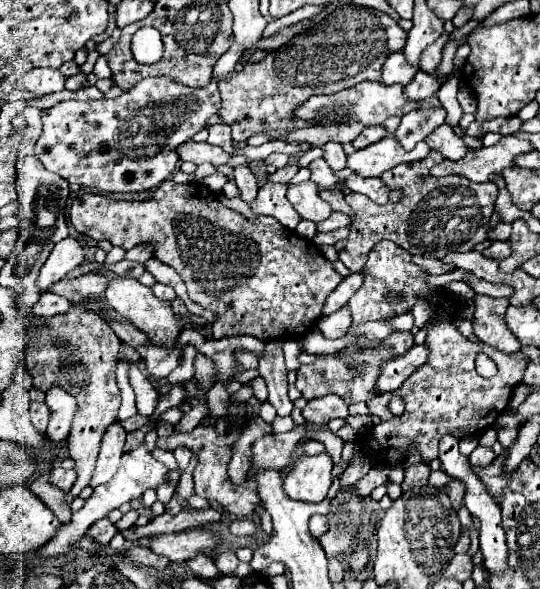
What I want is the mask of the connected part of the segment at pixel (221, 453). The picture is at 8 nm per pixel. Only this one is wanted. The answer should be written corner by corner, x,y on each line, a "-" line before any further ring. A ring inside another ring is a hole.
198,426
194,428
190,434
178,434
174,432
172,436
168,438
158,438
158,448
164,448
164,450
174,450
178,446
186,446
190,448
192,452
198,454
198,464
194,468
194,490
198,496
206,498
206,500
216,500
218,504
222,504
234,518
242,518
242,516
252,516
254,514
254,506
260,504
260,498
256,494
256,484
254,480
248,476
246,484
242,486
234,486
226,474
226,466
228,466
228,460
230,460
230,446
234,444
234,440
238,438
238,430
236,432
228,432
226,438
218,436
214,432
212,426

